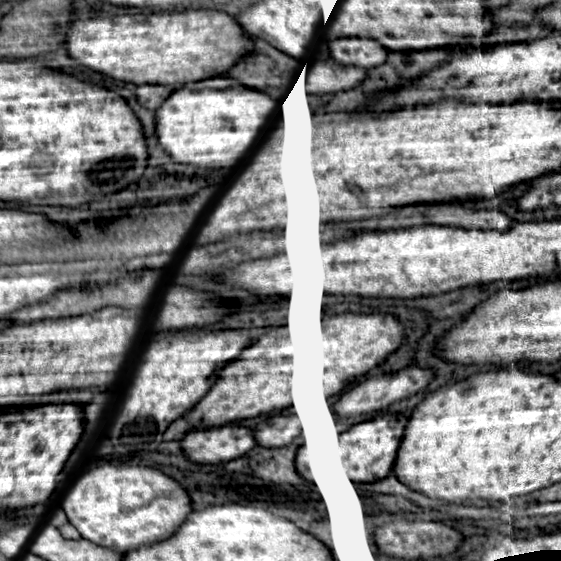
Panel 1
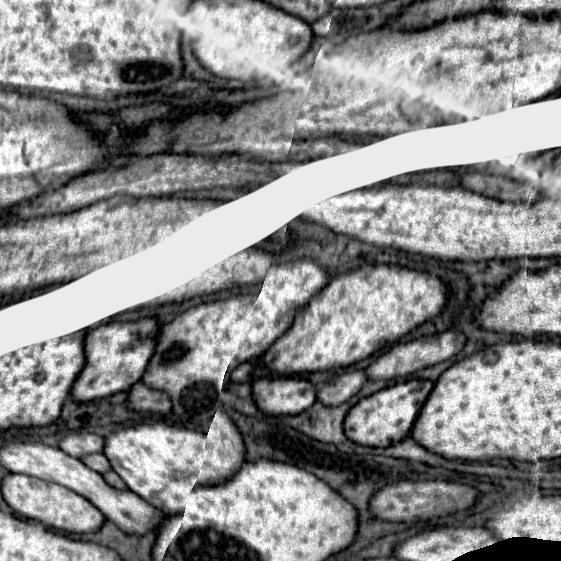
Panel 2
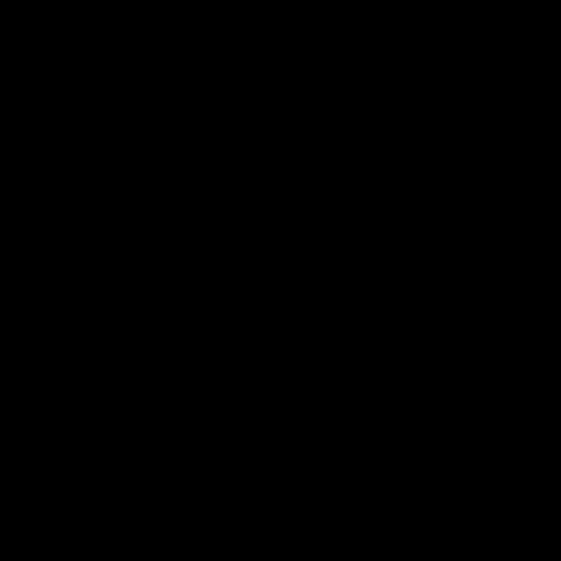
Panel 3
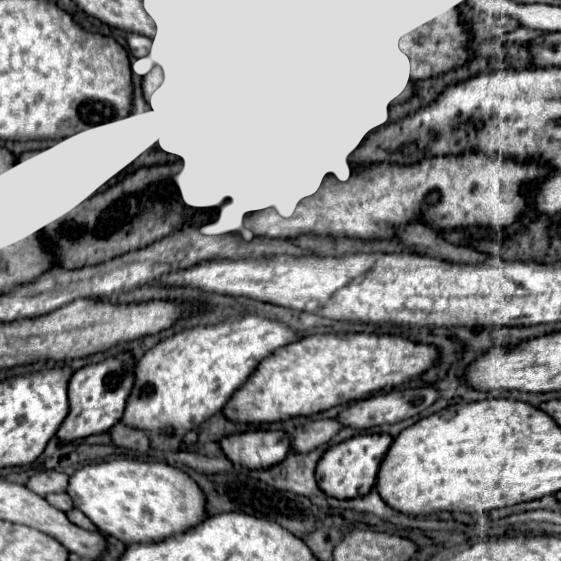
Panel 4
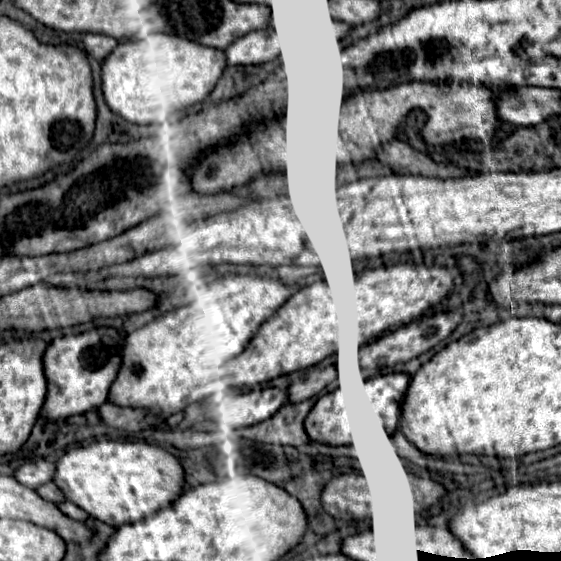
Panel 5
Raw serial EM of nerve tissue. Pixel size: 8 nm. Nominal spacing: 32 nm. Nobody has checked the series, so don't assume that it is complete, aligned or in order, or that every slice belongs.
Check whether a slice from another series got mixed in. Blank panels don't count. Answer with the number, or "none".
none

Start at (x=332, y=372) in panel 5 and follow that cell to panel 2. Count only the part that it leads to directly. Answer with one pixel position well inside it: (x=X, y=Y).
(x=334, y=393)

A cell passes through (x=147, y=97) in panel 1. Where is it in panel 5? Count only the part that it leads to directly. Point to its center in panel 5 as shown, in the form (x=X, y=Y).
(x=100, y=46)

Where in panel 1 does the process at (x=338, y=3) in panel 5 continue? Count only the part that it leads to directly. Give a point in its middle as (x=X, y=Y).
(x=362, y=53)

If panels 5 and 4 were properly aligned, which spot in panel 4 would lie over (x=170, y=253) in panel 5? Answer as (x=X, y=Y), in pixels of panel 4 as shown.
(x=186, y=271)

